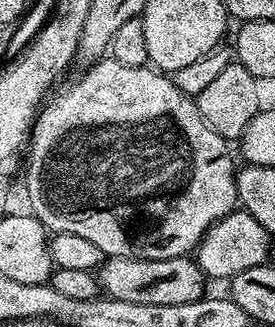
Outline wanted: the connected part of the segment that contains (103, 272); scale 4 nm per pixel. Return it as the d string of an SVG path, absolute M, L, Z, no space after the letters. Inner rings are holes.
M192 256L166 260L105 257L98 271L98 281L107 297L130 300L130 304L190 304L206 294L204 269Z

